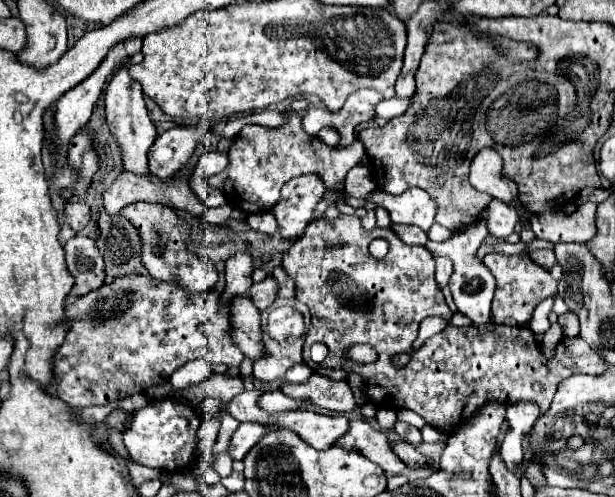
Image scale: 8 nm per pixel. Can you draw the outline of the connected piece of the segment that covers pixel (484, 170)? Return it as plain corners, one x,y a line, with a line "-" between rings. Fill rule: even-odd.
483,149
477,153
477,157
471,163
471,175
469,181
477,191
489,193
491,197
507,203
507,205
515,205
517,213
519,213
519,223
523,227
529,225
529,221
525,219
525,209
519,201
519,195
515,193
515,183
511,183
511,179
505,179
501,173
501,161
499,155
493,149

